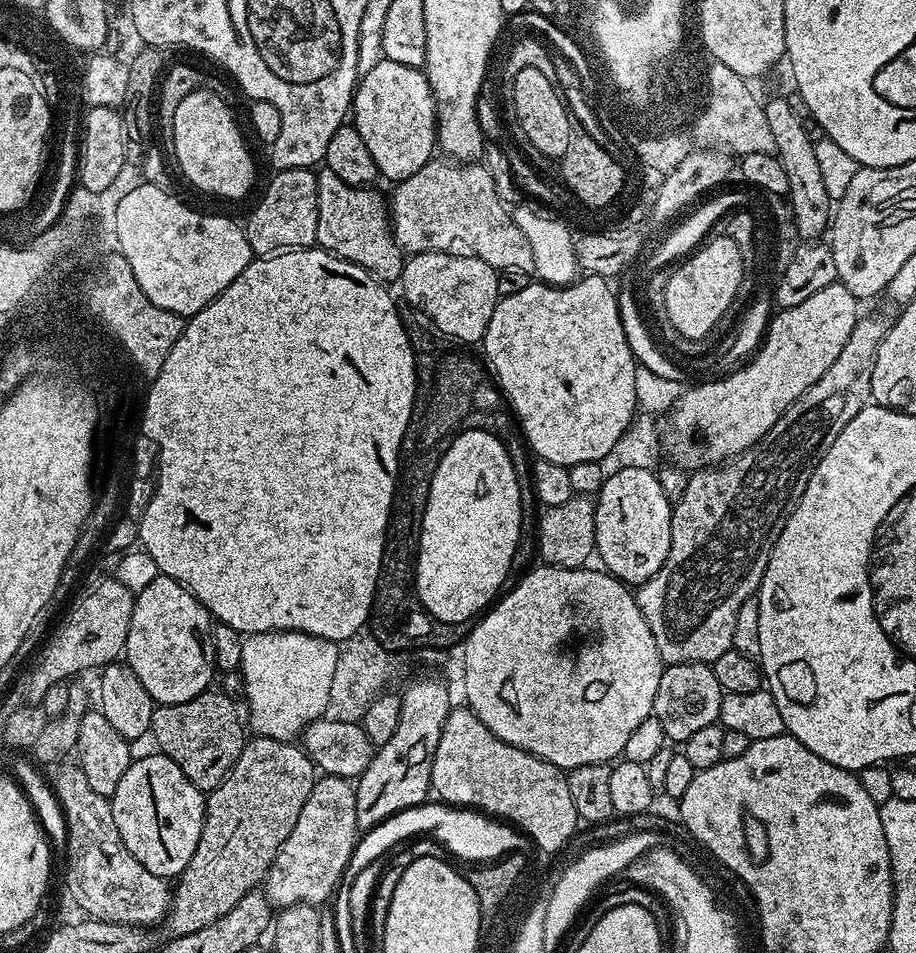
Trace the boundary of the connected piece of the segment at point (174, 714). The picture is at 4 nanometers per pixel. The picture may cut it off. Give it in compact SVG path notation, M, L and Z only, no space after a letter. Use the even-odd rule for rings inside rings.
M209 690L190 698L190 702L178 702L177 704L161 704L153 707L152 726L150 729L151 739L156 739L156 744L163 755L172 759L172 763L190 778L190 782L201 792L209 794L219 786L228 776L232 767L238 762L239 755L242 754L246 743L246 724L242 719L242 712L236 709L236 704L224 692Z

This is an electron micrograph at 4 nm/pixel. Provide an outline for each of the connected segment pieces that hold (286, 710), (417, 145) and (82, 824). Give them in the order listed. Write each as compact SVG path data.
M254 632L244 640L238 672L244 675L244 696L248 699L246 716L256 736L292 742L309 724L323 717L327 703L330 702L330 686L338 657L337 645L337 641L323 640L305 632Z
M380 60L370 74L359 77L350 112L381 177L391 182L405 180L410 174L418 174L418 170L433 159L438 148L436 103L428 77L421 69L402 66L402 62Z
M79 766L64 768L54 779L57 802L64 811L65 825L68 828L68 892L72 900L81 908L85 917L104 920L106 923L122 923L152 926L164 919L170 903L170 888L164 884L165 877L156 876L122 842L122 834L118 834L118 826L114 826L114 814L109 797L90 790L90 782L86 782L86 774Z

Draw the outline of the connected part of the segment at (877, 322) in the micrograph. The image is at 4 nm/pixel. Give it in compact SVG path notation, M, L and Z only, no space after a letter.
M861 315L850 338L846 338L846 346L842 346L842 354L834 358L834 366L830 366L830 370L826 370L826 374L822 374L814 386L810 386L788 407L786 414L782 414L782 418L770 426L770 430L756 445L719 466L701 468L689 475L685 493L672 509L670 554L666 554L662 570L658 570L654 578L639 585L634 592L665 665L712 665L722 658L722 654L726 654L726 650L733 648L734 618L738 618L742 602L759 593L774 542L788 515L802 498L810 482L810 474L814 474L834 438L846 430L848 423L863 408L869 407L876 351L889 327L889 317Z

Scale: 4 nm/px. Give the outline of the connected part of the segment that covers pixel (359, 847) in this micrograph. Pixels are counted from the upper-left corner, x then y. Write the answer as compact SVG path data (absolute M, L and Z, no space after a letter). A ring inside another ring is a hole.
M425 802L417 808L407 808L401 812L394 812L381 824L367 829L357 839L356 849L350 854L350 862L344 871L343 883L350 885L370 862L381 859L383 852L388 852L399 840L408 840L419 832L429 832L433 837L444 836L456 852L464 852L464 856L496 856L496 852L503 854L504 848L521 850L526 844L525 837L515 832L511 827L498 826L491 822L488 816L479 810L469 810L464 806L449 806L443 802Z

